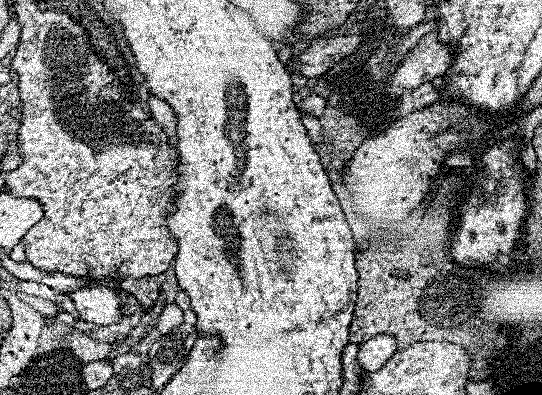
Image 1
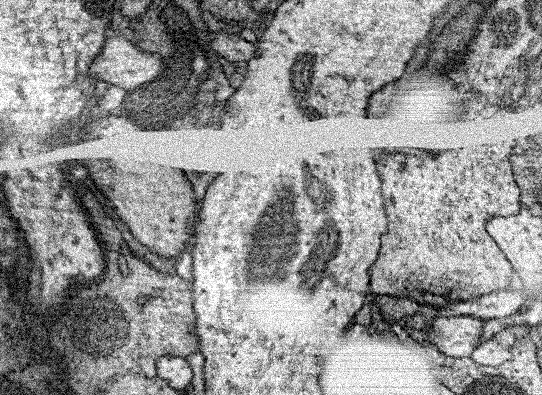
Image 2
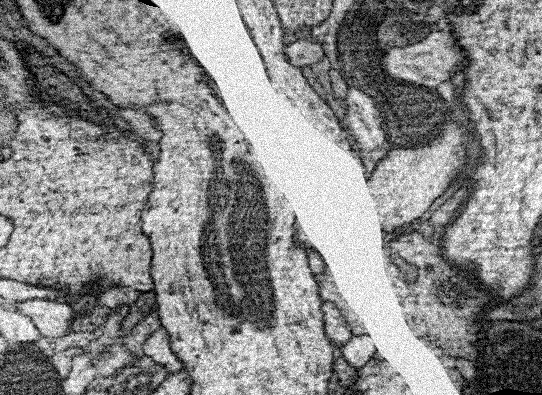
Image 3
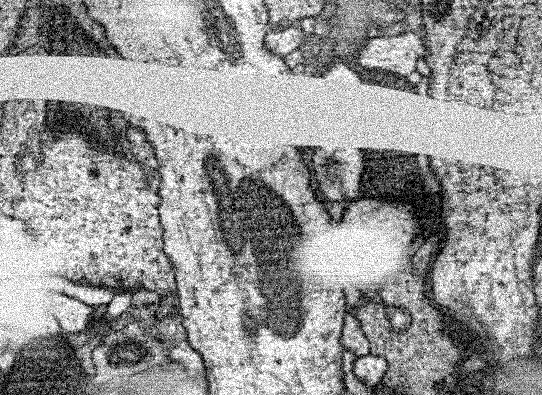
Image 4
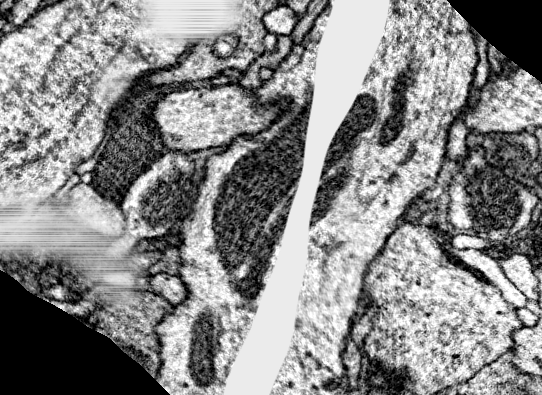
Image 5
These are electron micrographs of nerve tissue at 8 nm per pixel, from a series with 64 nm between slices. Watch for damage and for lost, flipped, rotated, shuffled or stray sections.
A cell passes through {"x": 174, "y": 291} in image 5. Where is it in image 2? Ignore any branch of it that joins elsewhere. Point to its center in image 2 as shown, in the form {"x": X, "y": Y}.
{"x": 231, "y": 48}

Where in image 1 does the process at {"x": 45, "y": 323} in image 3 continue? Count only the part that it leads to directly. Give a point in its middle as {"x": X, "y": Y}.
{"x": 99, "y": 306}

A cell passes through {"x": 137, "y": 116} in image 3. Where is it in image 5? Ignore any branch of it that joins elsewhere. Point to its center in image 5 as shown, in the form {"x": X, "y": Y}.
{"x": 352, "y": 359}

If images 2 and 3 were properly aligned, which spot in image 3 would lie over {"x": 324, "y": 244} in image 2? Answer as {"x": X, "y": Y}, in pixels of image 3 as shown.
{"x": 210, "y": 239}

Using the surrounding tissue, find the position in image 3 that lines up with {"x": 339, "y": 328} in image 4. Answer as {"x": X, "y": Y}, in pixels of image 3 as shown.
{"x": 317, "y": 315}

